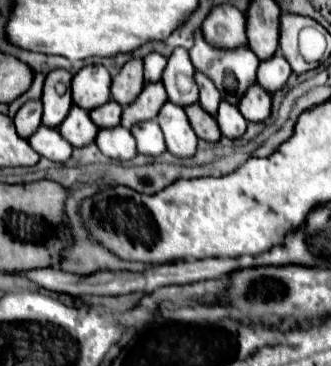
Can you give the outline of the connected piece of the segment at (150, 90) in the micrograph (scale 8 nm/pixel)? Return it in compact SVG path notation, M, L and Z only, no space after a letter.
M147 82L143 92L137 96L137 100L123 108L121 126L131 128L137 122L157 118L161 106L165 102L167 102L167 92L163 88L163 82Z

